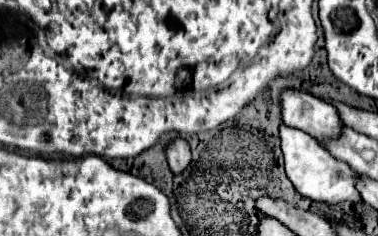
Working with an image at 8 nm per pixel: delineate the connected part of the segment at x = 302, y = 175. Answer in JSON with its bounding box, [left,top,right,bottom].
[279,123,361,203]

